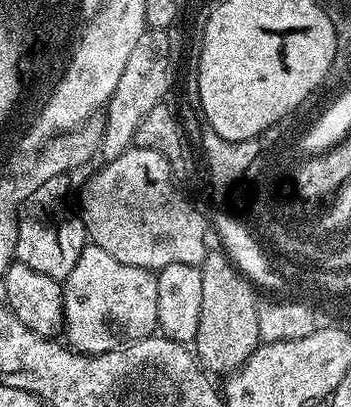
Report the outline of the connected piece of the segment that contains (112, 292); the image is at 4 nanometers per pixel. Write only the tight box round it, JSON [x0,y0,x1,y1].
[63,243,158,356]

